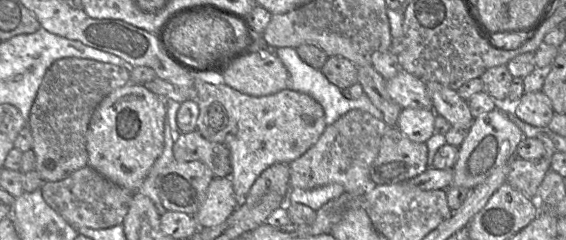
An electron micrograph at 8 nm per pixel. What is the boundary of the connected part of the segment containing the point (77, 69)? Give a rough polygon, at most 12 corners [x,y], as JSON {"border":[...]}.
{"border":[[65,57],[27,121],[35,170],[61,181],[88,165],[96,107],[125,67]]}

